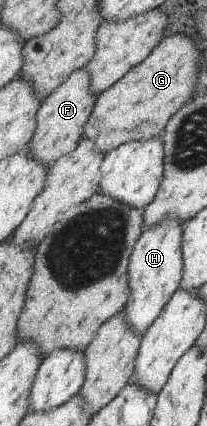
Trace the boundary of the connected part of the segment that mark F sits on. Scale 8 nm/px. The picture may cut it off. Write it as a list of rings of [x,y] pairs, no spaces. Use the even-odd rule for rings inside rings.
[[[83,67],[72,72],[69,78],[43,101],[43,106],[37,113],[36,131],[27,146],[29,152],[33,152],[33,156],[49,164],[49,167],[61,157],[75,152],[84,138],[85,126],[93,116],[97,97],[96,92],[93,92],[93,76],[89,74],[89,68]]]

